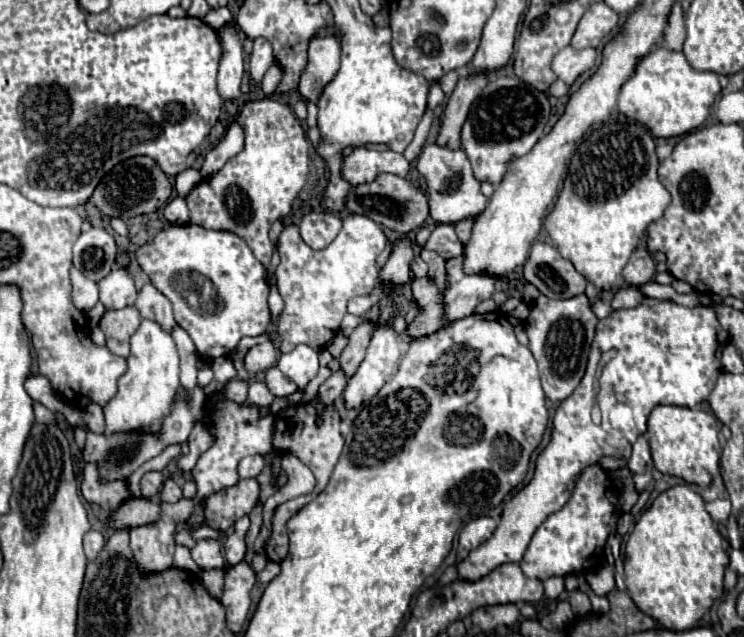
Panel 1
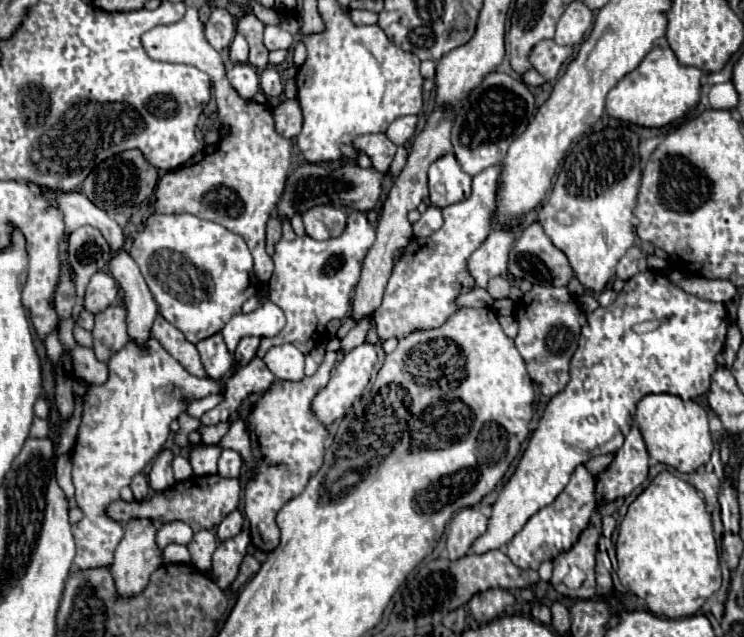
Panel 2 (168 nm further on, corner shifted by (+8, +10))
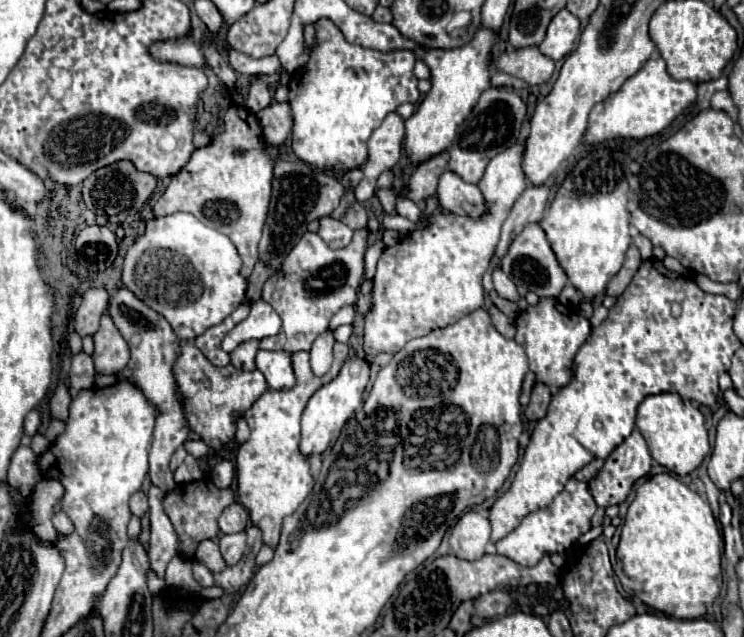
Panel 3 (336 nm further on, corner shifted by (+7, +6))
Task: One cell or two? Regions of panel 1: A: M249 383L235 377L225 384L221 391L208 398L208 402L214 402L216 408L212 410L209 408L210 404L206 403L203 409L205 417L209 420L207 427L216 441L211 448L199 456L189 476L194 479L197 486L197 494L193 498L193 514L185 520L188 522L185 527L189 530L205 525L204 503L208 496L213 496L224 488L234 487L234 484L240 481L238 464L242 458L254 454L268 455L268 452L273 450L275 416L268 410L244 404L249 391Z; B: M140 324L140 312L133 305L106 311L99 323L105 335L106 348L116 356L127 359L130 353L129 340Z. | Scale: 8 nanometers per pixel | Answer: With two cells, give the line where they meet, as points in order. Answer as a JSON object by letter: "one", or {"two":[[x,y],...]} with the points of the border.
{"A":{"two":[[221,390],[221,393],[227,399],[243,403]]},"B":"one"}

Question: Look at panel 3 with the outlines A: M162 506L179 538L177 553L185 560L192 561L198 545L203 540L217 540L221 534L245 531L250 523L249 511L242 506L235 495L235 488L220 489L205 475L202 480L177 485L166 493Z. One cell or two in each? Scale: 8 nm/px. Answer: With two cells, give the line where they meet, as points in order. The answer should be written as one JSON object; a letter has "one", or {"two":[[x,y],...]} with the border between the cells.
{"A":{"two":[[236,500],[233,500],[218,516],[217,525],[221,533]]}}

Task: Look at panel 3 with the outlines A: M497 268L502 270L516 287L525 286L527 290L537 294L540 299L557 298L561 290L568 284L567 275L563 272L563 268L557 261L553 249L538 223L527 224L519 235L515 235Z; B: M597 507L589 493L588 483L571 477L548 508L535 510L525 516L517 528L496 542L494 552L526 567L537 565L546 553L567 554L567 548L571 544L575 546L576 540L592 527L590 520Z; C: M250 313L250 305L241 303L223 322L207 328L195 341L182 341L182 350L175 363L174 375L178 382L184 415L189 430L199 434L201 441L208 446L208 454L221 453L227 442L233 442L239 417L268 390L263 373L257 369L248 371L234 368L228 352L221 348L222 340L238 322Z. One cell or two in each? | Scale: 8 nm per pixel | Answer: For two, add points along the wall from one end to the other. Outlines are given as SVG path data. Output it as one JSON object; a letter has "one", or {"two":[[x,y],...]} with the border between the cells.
{"A":"one","B":"one","C":{"two":[[193,341],[194,345],[214,365],[222,366],[230,363]]}}

